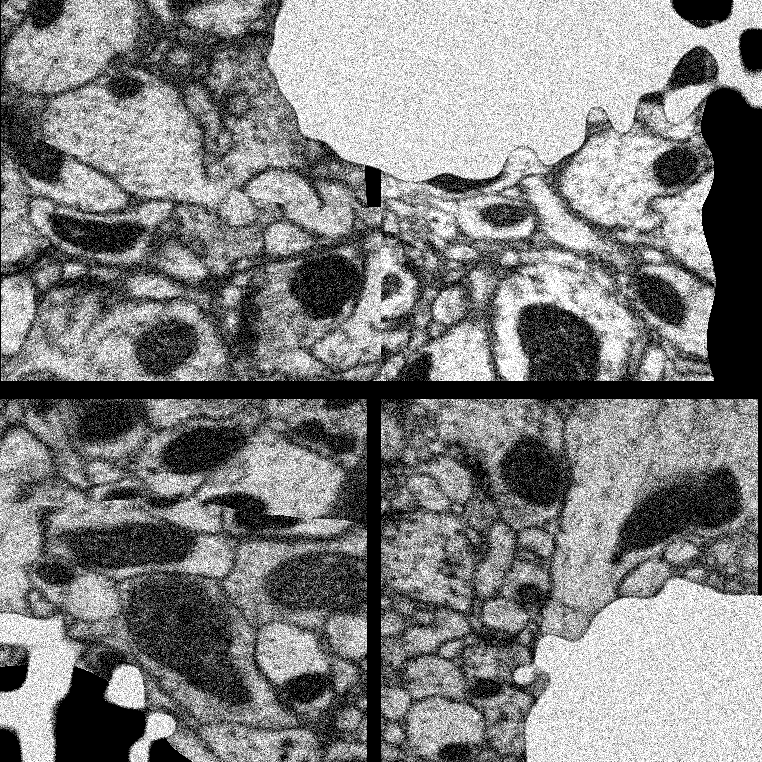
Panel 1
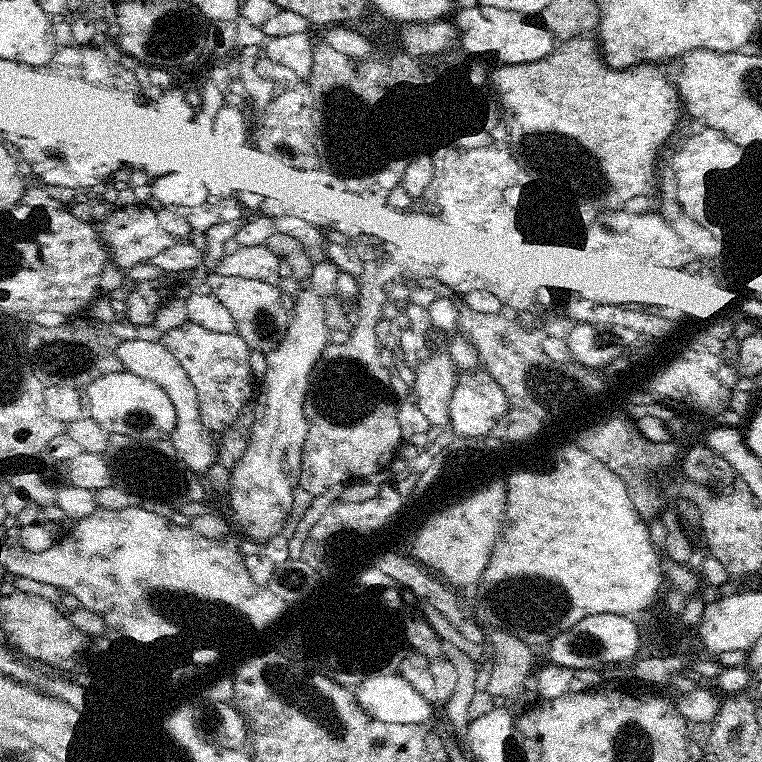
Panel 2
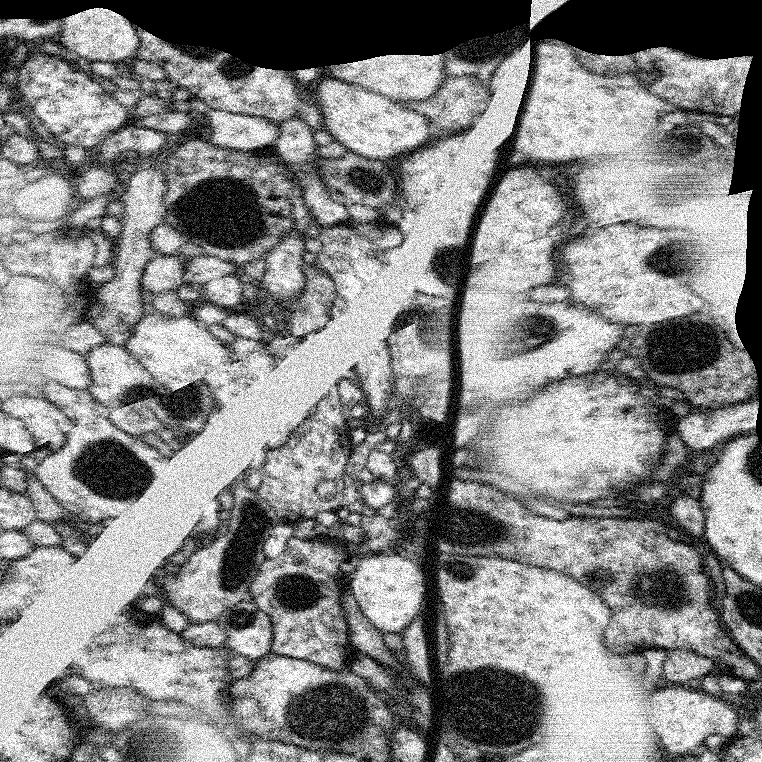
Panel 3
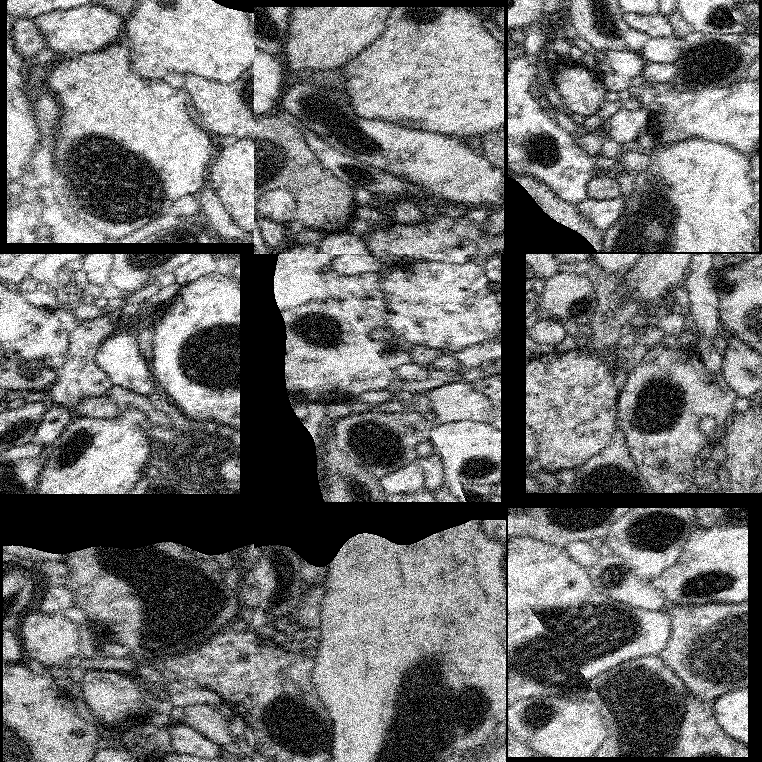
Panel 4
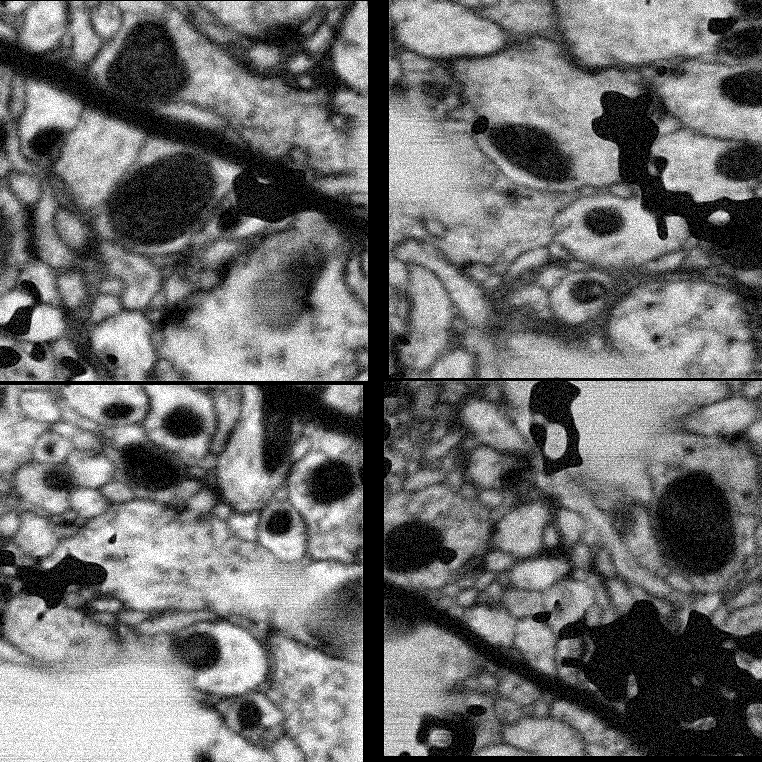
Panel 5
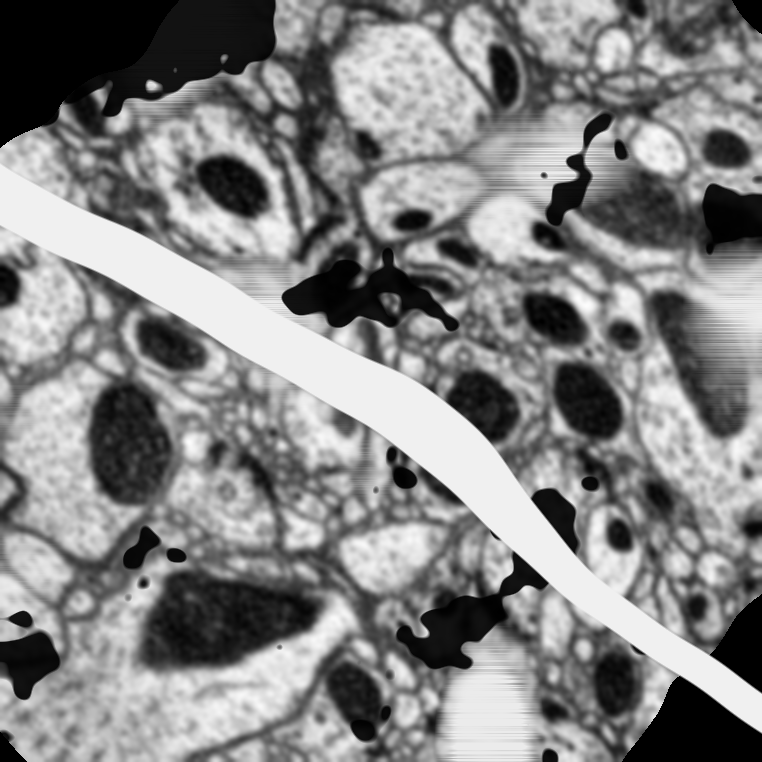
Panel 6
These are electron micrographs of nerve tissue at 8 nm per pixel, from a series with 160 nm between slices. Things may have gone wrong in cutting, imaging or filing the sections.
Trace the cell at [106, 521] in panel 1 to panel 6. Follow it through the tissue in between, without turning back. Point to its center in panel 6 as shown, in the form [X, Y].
[704, 420]

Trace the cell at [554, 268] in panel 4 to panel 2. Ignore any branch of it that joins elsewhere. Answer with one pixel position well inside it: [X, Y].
[229, 128]

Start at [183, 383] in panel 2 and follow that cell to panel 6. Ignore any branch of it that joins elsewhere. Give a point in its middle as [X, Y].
[556, 629]

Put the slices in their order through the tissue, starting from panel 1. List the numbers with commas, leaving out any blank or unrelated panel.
1, 4, 6, 2, 5, 3

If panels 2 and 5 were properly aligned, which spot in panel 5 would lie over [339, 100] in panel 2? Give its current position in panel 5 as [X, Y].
[687, 491]

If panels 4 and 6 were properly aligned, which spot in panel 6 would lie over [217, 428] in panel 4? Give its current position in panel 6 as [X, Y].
[277, 140]

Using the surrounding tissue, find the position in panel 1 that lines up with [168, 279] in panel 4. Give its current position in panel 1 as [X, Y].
[516, 249]

